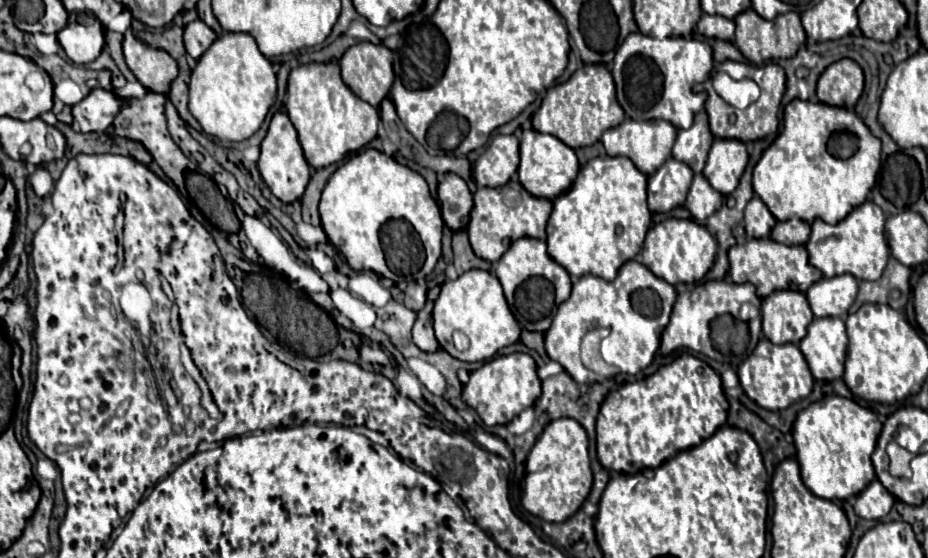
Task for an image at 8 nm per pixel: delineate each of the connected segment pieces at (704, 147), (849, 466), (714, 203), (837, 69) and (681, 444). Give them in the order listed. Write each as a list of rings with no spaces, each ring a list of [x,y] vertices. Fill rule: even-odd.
[[[702,110],[696,114],[692,128],[678,130],[672,156],[676,160],[688,164],[694,172],[702,172],[712,142],[714,142],[714,136],[712,136],[710,126],[708,126],[708,116]]]
[[[824,396],[804,408],[794,422],[794,446],[802,482],[808,490],[826,500],[846,500],[862,492],[874,478],[872,452],[880,434],[878,416],[844,396]]]
[[[694,174],[694,180],[688,192],[688,200],[686,200],[686,208],[692,212],[692,216],[698,222],[704,222],[720,206],[722,206],[722,194],[710,186],[704,174]]]
[[[842,58],[830,64],[818,80],[818,100],[832,106],[854,108],[864,88],[862,68],[850,60]]]
[[[684,352],[652,376],[624,384],[606,396],[596,420],[598,458],[606,470],[626,474],[658,468],[676,452],[710,438],[726,422],[728,408],[720,376],[704,360]]]

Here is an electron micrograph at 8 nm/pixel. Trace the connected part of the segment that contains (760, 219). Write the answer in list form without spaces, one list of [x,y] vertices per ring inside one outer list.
[[[754,196],[744,210],[746,236],[748,238],[768,238],[774,224],[776,224],[776,218],[770,214],[766,204],[758,196]]]

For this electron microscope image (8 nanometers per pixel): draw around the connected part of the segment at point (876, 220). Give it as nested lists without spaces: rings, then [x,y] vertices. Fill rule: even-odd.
[[[872,200],[856,206],[844,220],[838,224],[826,224],[822,220],[814,220],[810,240],[806,242],[806,250],[810,254],[810,264],[822,270],[824,276],[832,278],[838,274],[852,274],[858,280],[878,280],[884,272],[884,266],[890,256],[890,248],[884,236],[884,212]]]

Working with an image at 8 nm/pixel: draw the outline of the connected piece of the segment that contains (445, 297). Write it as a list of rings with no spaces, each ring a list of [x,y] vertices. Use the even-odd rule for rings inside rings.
[[[468,270],[456,280],[450,280],[442,286],[440,296],[434,304],[434,332],[440,342],[440,346],[450,352],[454,358],[464,360],[464,362],[486,362],[494,358],[494,354],[504,348],[514,344],[520,338],[520,324],[512,316],[508,302],[504,298],[500,280],[486,270]],[[460,330],[470,338],[470,348],[466,352],[458,352],[452,344],[452,332]]]

